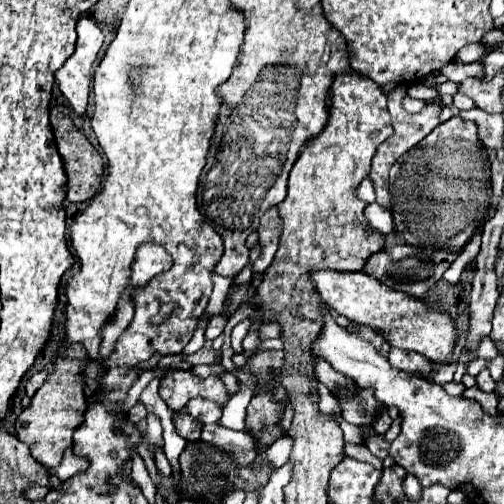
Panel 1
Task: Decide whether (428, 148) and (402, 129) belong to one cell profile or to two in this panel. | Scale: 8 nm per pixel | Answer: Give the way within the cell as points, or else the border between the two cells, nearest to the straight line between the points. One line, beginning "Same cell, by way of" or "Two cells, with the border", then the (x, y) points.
Two cells, with the border (390, 206), (390, 170), (407, 151), (415, 148), (440, 122)

